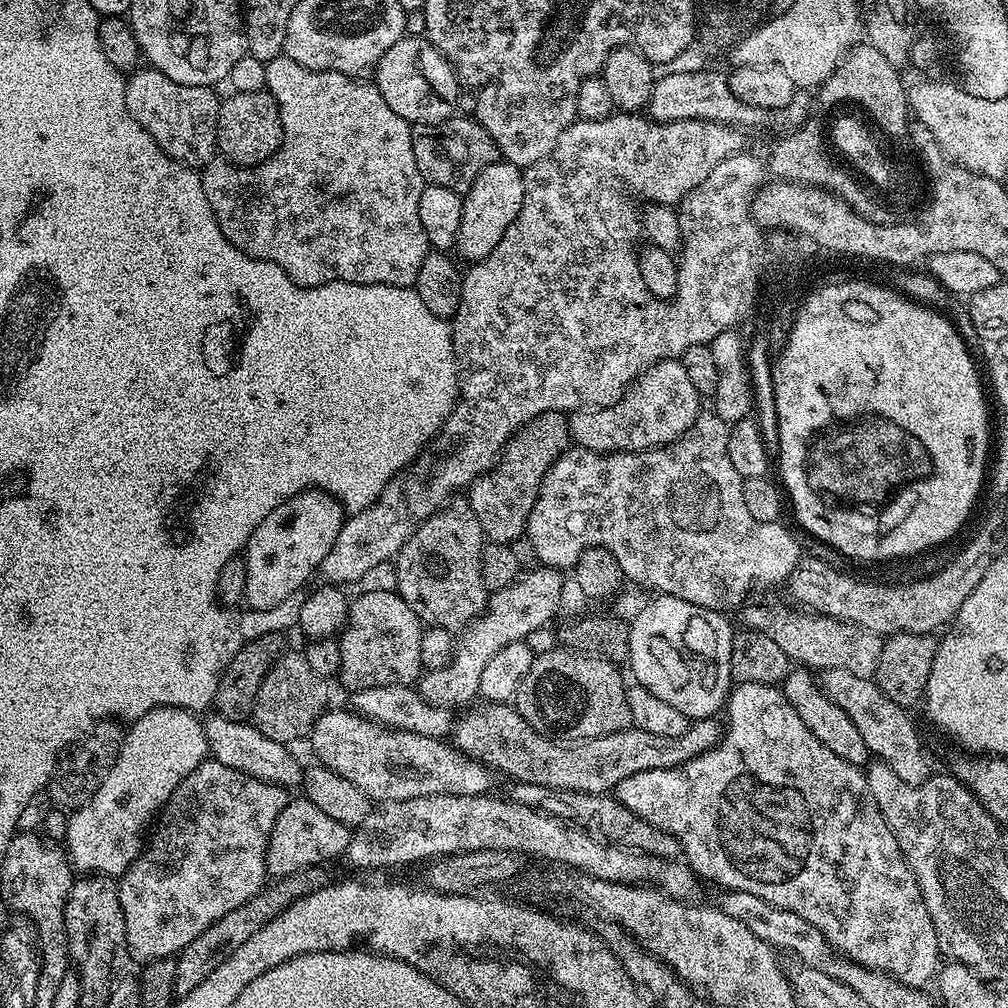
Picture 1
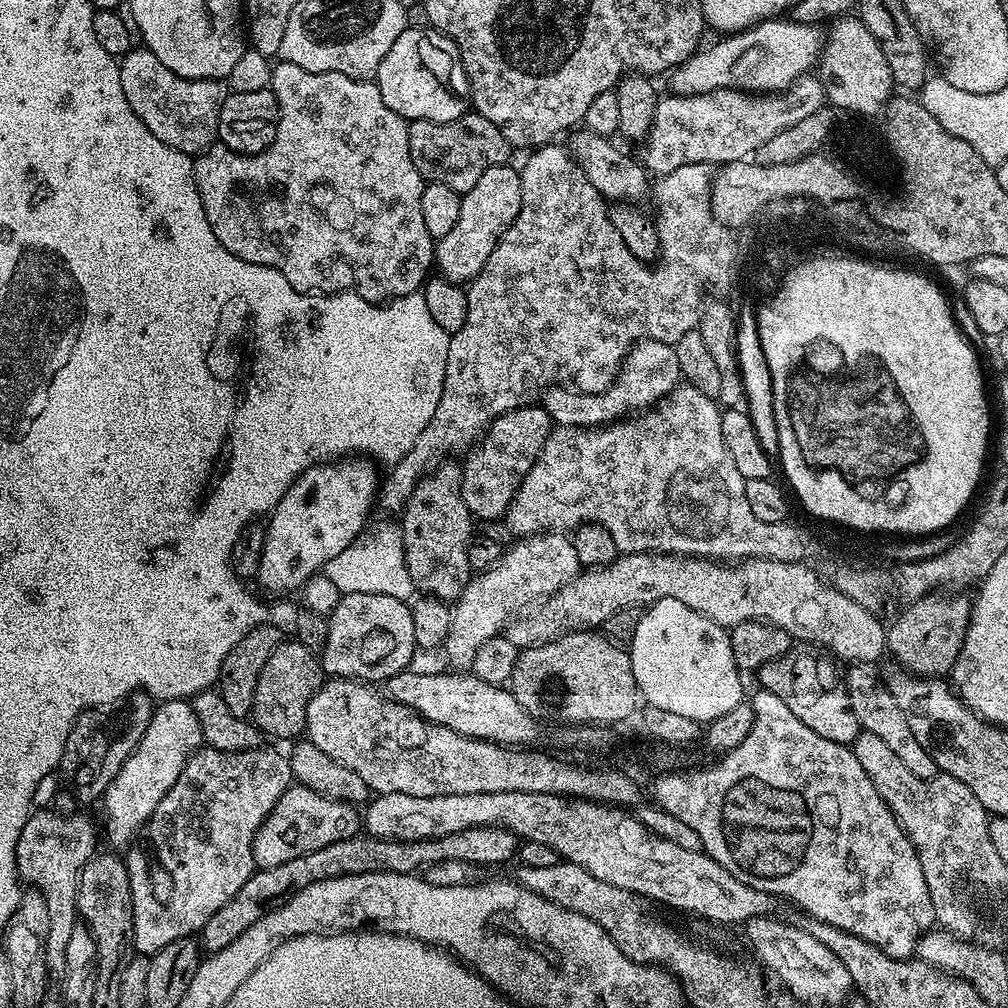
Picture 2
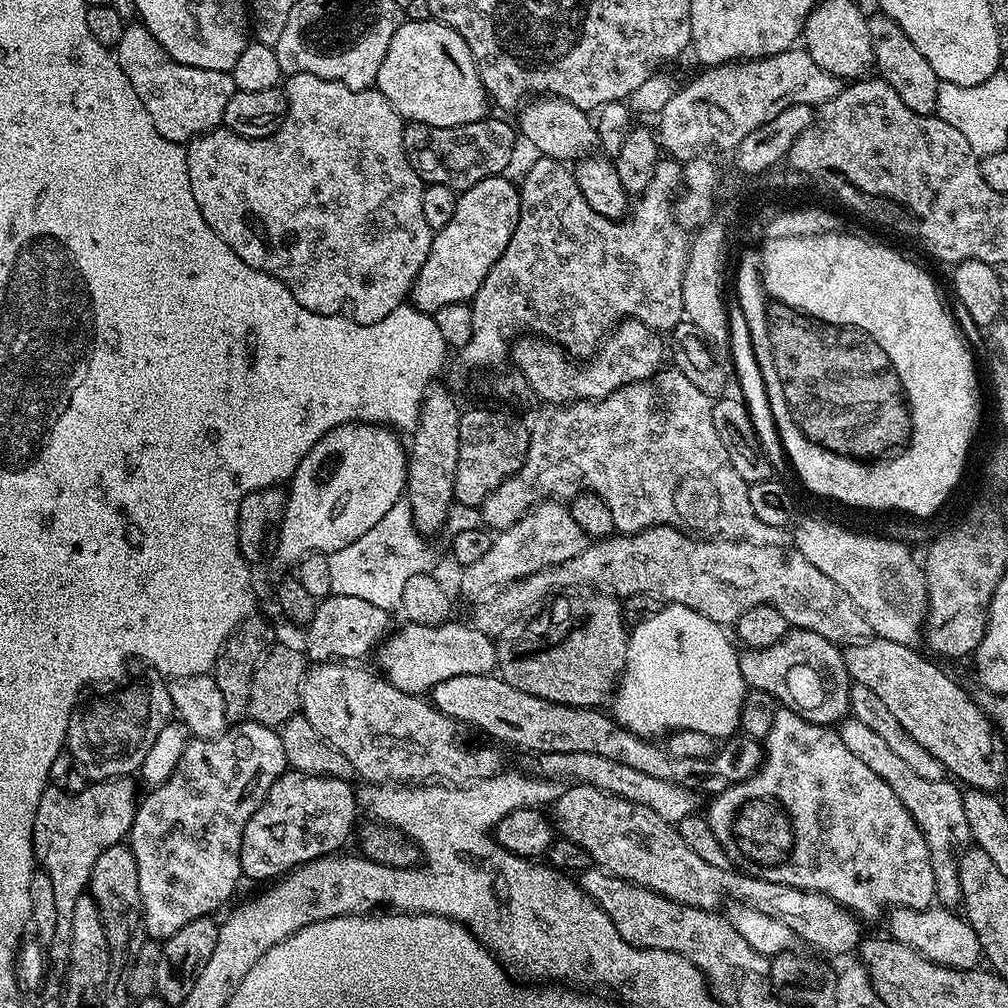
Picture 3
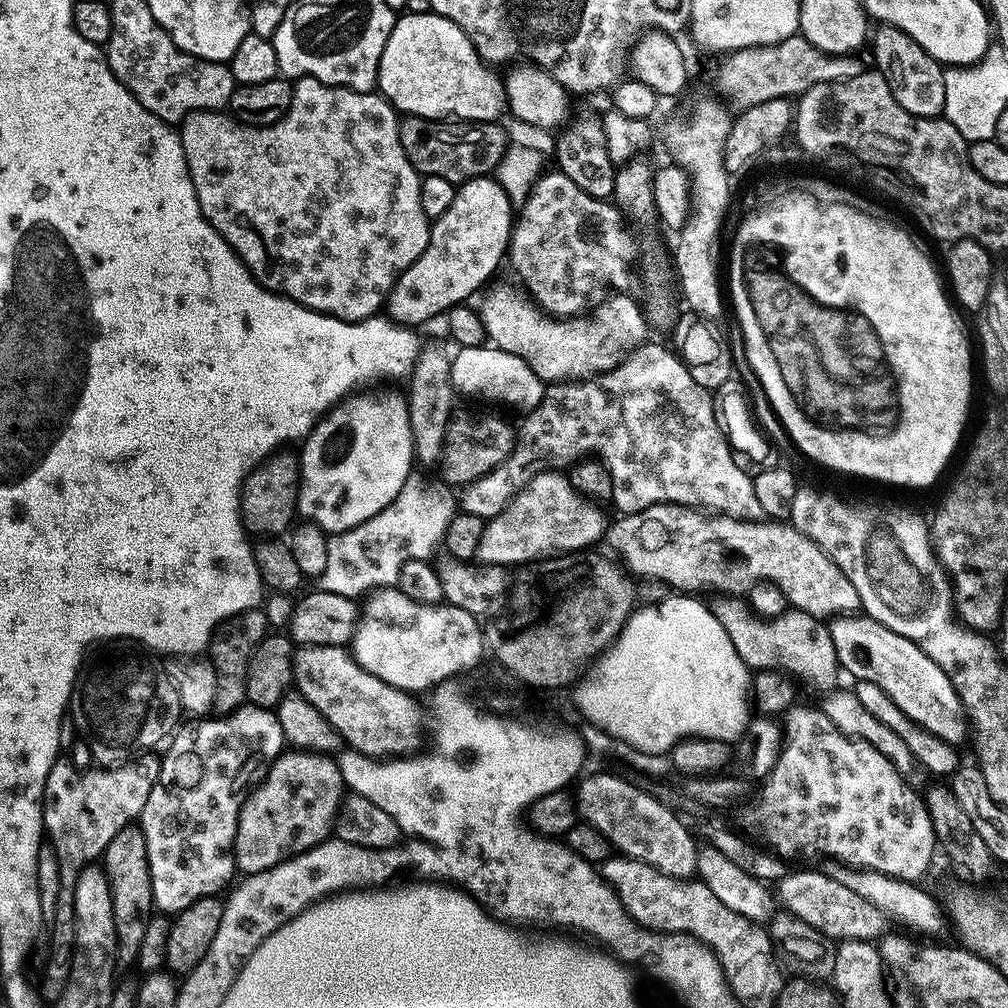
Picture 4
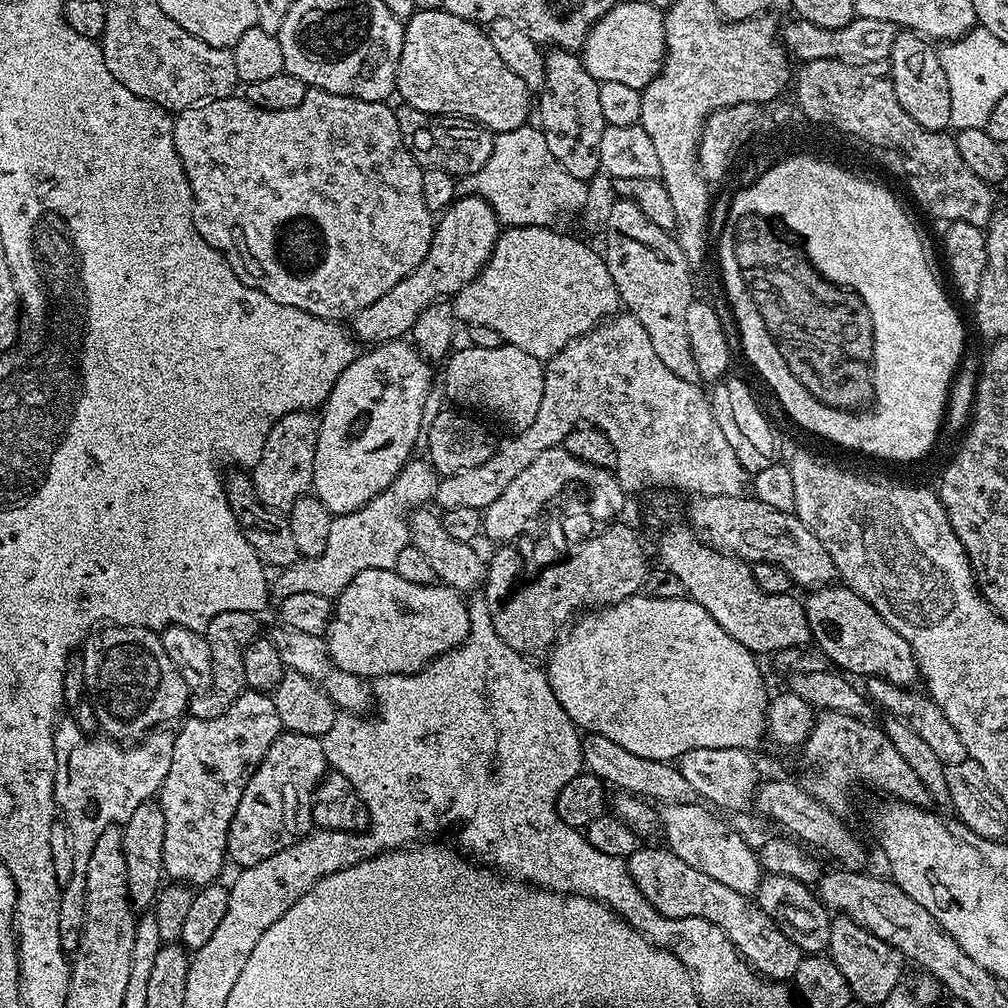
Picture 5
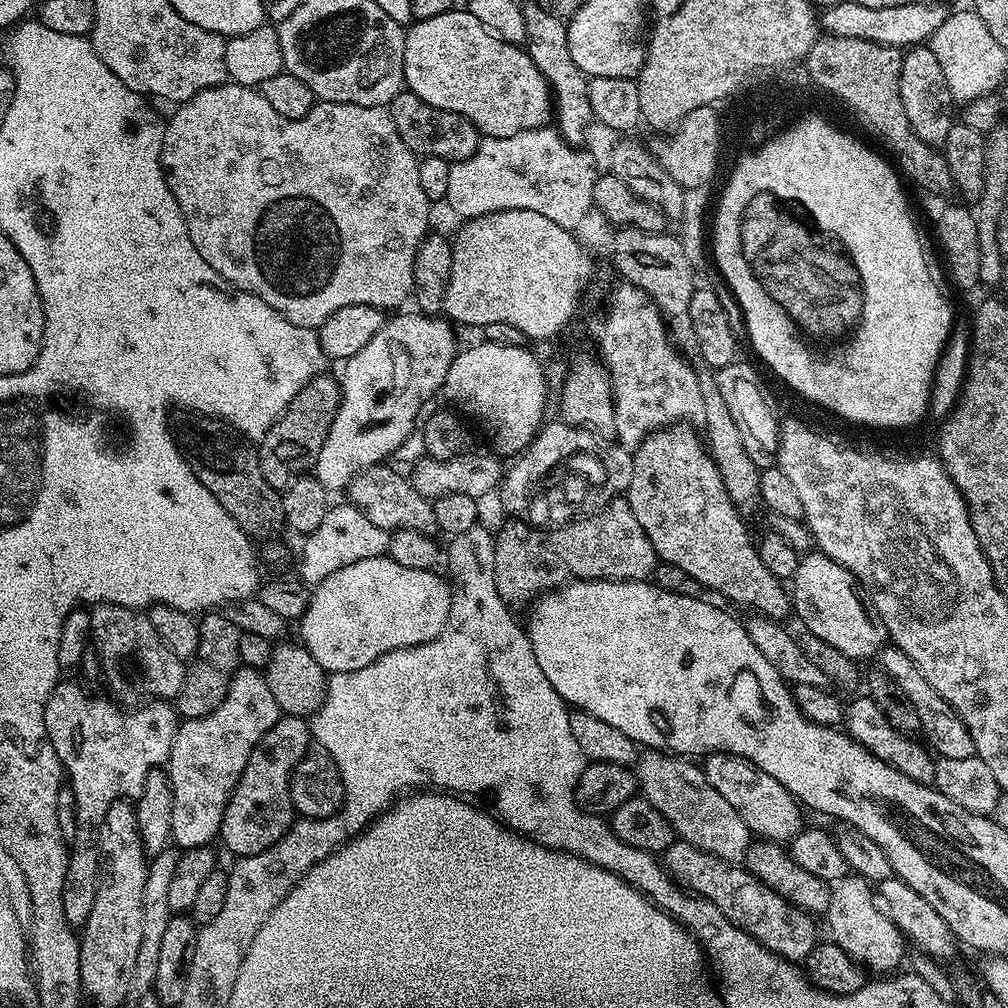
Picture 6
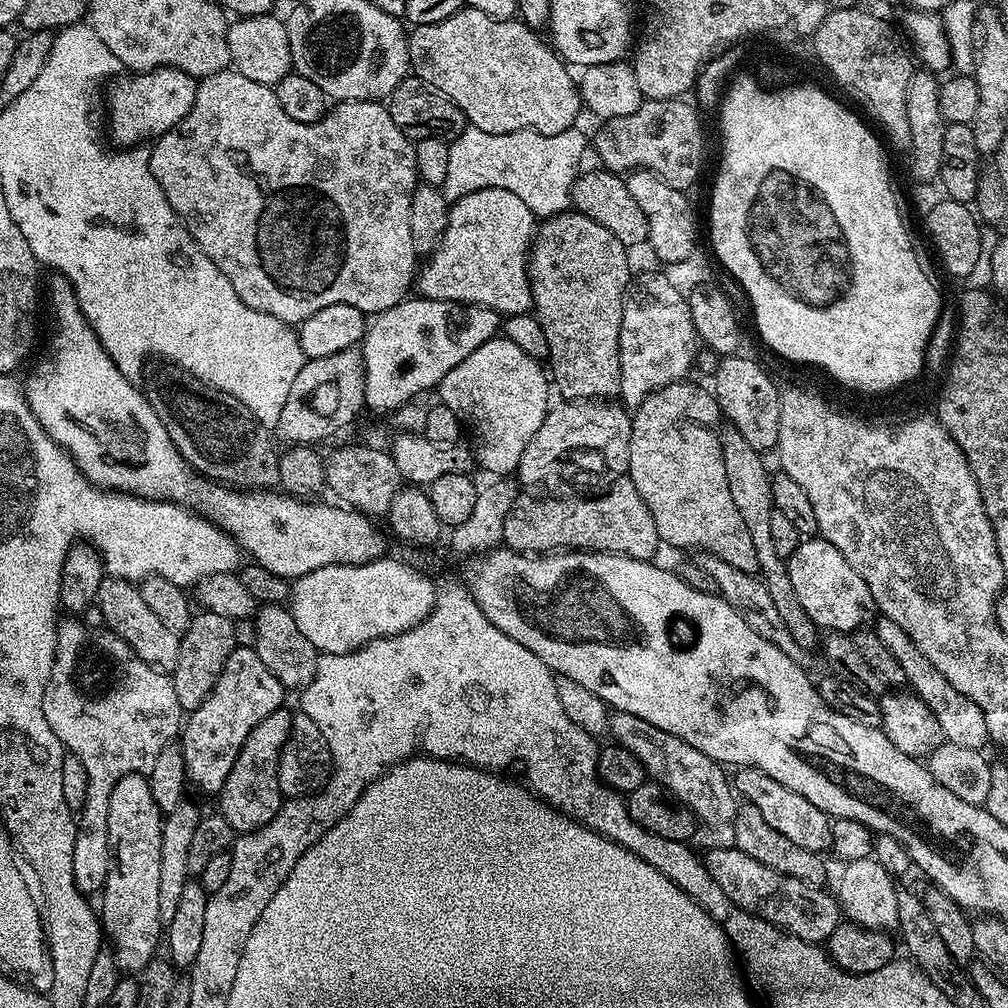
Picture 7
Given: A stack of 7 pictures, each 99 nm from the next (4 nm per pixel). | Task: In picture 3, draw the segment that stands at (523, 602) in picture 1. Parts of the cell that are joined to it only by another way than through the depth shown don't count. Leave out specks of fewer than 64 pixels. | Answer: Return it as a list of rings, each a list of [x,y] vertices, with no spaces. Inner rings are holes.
[[[549,498],[529,509],[509,528],[497,531],[493,535],[490,550],[486,550],[478,562],[463,565],[460,588],[466,595],[476,596],[487,588],[496,590],[511,585],[543,568],[552,568],[556,564],[572,560],[574,554],[582,554],[582,550],[586,550],[588,543],[590,537],[582,530],[582,526],[578,526],[568,507]]]

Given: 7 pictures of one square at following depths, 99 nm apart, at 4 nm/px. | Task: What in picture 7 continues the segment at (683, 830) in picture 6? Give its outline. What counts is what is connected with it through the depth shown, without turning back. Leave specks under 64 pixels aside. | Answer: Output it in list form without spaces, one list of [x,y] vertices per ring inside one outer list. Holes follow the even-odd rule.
[[[613,711],[609,715],[608,732],[615,743],[630,750],[630,754],[642,762],[645,773],[655,783],[661,784],[665,792],[675,797],[687,811],[693,812],[701,825],[728,826],[736,819],[738,796],[733,781],[724,773],[727,771],[702,754],[702,750],[694,750],[690,742],[674,738],[674,734],[666,734],[666,730],[658,730],[658,726],[650,726],[650,722],[642,722],[642,718],[625,712]]]

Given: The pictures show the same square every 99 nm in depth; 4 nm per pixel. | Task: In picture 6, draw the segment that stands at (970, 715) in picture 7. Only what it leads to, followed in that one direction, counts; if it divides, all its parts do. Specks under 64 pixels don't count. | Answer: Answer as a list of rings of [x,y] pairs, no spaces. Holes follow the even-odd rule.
[[[895,646],[881,648],[878,653],[878,664],[886,674],[890,674],[890,678],[894,678],[894,682],[898,682],[898,688],[902,690],[902,694],[910,698],[910,706],[918,710],[923,735],[928,735],[927,747],[937,757],[970,758],[976,755],[974,738],[970,738],[970,730],[966,730],[960,715],[944,701],[942,694],[938,694],[938,690],[934,690],[934,686],[930,686],[930,682],[926,682],[926,678],[922,678],[922,670],[914,666],[914,662],[901,648]]]

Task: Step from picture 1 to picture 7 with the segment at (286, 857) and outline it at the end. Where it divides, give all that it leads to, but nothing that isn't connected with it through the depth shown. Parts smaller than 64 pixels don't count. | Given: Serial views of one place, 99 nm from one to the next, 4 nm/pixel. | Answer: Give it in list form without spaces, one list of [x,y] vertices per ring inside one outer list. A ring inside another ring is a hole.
[[[287,707],[274,710],[274,714],[262,718],[262,722],[258,722],[258,726],[250,730],[246,742],[242,742],[242,750],[238,750],[238,758],[234,758],[230,774],[226,774],[226,782],[218,793],[218,814],[226,818],[226,822],[230,822],[233,833],[243,834],[258,830],[266,826],[266,822],[270,822],[274,814],[278,814],[282,803],[278,786],[279,755],[290,737],[293,718],[293,713],[288,711]]]

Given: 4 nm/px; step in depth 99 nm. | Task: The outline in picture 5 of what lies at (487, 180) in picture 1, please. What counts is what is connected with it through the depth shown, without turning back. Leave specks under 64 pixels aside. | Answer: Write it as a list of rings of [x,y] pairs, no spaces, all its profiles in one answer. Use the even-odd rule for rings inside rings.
[[[461,195],[453,200],[452,205],[445,208],[439,219],[435,221],[430,250],[426,254],[426,258],[422,258],[420,265],[409,276],[402,278],[402,282],[398,282],[398,286],[394,286],[394,290],[386,290],[386,294],[382,294],[382,298],[378,298],[378,302],[370,302],[370,306],[362,306],[362,310],[353,314],[350,318],[351,335],[361,345],[364,343],[364,346],[375,346],[384,344],[387,340],[407,337],[412,331],[414,322],[418,322],[418,314],[422,314],[422,310],[426,310],[426,306],[443,301],[445,298],[455,297],[456,293],[461,292],[484,269],[501,231],[502,225],[495,210],[482,197]]]

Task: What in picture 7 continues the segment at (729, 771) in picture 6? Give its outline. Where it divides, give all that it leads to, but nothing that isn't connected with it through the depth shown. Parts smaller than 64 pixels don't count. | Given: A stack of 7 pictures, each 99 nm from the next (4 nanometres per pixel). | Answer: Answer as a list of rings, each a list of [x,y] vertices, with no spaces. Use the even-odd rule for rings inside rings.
[[[742,768],[735,775],[735,791],[747,803],[754,805],[770,827],[778,830],[778,834],[786,834],[786,838],[790,838],[794,846],[802,846],[802,850],[824,854],[832,848],[833,821],[825,812],[818,810],[814,802],[806,802],[806,798],[802,798],[802,794],[794,794],[794,790],[786,790],[782,782],[774,782],[774,778],[770,778],[770,774],[762,774],[762,770]]]

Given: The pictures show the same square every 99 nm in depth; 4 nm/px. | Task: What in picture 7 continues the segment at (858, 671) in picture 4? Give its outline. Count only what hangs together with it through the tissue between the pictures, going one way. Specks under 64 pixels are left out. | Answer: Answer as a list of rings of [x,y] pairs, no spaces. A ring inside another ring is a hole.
[[[823,538],[801,539],[798,550],[786,557],[786,561],[790,586],[794,586],[798,602],[802,602],[817,629],[825,633],[851,634],[869,627],[877,619],[878,609],[870,594],[870,586],[866,586],[866,582],[862,582],[862,574],[858,574],[858,570],[854,570],[854,566],[842,558],[842,550],[830,542]]]

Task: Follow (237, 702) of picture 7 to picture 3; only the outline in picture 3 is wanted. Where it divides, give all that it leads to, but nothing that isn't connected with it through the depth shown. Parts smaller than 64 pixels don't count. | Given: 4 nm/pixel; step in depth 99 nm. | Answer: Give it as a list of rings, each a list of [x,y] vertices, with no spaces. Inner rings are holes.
[[[245,718],[225,728],[222,734],[218,734],[209,740],[199,738],[189,739],[187,746],[182,750],[182,758],[174,766],[170,778],[166,778],[164,784],[157,784],[151,789],[148,797],[141,799],[136,806],[132,831],[130,833],[130,847],[134,858],[138,862],[138,890],[142,894],[142,906],[144,907],[144,931],[151,939],[163,942],[172,936],[186,922],[194,922],[199,916],[212,916],[215,908],[220,908],[236,892],[236,883],[242,880],[240,871],[240,847],[242,846],[242,830],[246,830],[246,822],[258,810],[258,806],[266,798],[270,786],[288,768],[286,754],[282,750],[282,738],[275,728],[268,728],[258,722]]]

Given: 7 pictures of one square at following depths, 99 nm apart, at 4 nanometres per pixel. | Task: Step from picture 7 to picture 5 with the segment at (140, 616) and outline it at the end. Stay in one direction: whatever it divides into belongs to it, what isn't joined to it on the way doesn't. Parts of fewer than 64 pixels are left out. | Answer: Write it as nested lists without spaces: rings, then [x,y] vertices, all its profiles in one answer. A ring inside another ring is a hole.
[[[108,624],[89,635],[82,648],[82,659],[84,686],[87,689],[86,700],[87,703],[92,703],[92,712],[100,723],[99,731],[107,739],[117,742],[139,742],[149,732],[167,725],[164,724],[167,720],[179,721],[185,715],[190,689],[186,682],[182,682],[182,674],[174,670],[174,662],[166,658],[166,650],[162,650],[160,637],[153,629]]]

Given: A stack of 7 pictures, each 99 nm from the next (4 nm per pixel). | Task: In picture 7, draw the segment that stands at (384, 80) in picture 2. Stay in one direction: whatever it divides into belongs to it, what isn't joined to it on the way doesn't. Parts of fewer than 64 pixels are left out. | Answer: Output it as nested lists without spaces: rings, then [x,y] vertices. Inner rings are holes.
[[[464,6],[461,7],[460,11],[442,22],[437,24],[417,24],[407,33],[410,72],[411,75],[417,76],[424,84],[430,85],[437,92],[441,92],[443,96],[454,101],[462,110],[465,121],[478,130],[488,131],[491,135],[510,134],[512,131],[522,131],[524,129],[532,129],[544,135],[561,134],[561,132],[573,127],[577,123],[576,119],[579,118],[580,112],[582,113],[580,90],[574,76],[568,73],[570,71],[569,65],[561,59],[555,47],[549,46],[547,43],[544,45],[536,36],[539,35],[519,18],[495,20],[486,14],[482,14],[482,10],[474,10]]]

